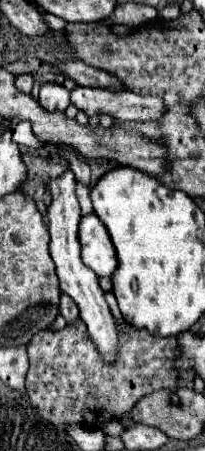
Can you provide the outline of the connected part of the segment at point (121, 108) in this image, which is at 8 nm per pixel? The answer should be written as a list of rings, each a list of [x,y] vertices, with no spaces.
[[[75,88],[71,92],[71,102],[79,110],[85,110],[87,116],[111,114],[123,122],[147,122],[161,118],[167,112],[163,98],[139,96],[131,90],[115,94],[99,88]]]

